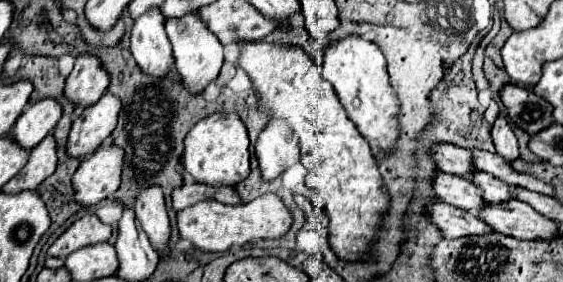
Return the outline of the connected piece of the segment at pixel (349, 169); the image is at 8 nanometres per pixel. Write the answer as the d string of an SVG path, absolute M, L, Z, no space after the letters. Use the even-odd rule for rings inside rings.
M240 41L236 47L238 67L244 69L252 81L258 95L258 109L268 119L290 123L302 139L300 147L304 147L304 155L300 161L306 167L306 183L324 197L332 249L346 261L366 259L368 245L378 231L378 217L388 209L388 193L386 187L382 187L368 141L350 121L332 85L322 77L320 67L302 47L266 41ZM306 143L312 143L308 151Z

